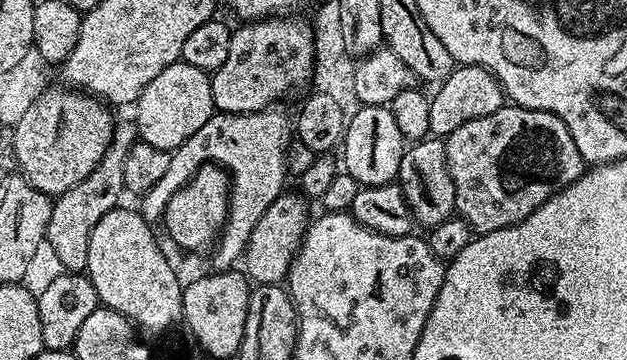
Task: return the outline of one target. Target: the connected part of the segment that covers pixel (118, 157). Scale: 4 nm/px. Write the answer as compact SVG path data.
M118 120L114 124L111 145L107 147L103 159L78 185L59 196L52 202L52 213L46 227L46 238L55 246L55 255L58 261L68 272L84 272L87 263L87 245L90 243L90 230L95 227L100 217L121 202L121 195L125 193L123 181L123 166L131 145L138 142L137 125L134 120Z

